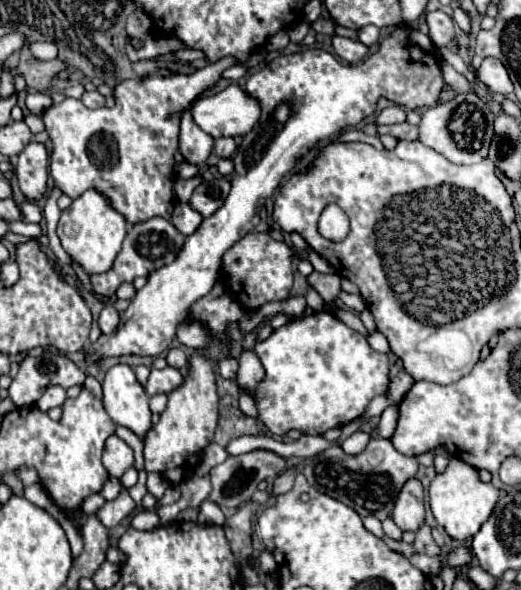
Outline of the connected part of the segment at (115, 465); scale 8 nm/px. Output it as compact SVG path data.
M112 435L112 437L106 439L102 461L104 461L104 467L106 467L108 475L120 479L124 475L124 471L134 465L132 449L122 439L118 439L116 435Z

